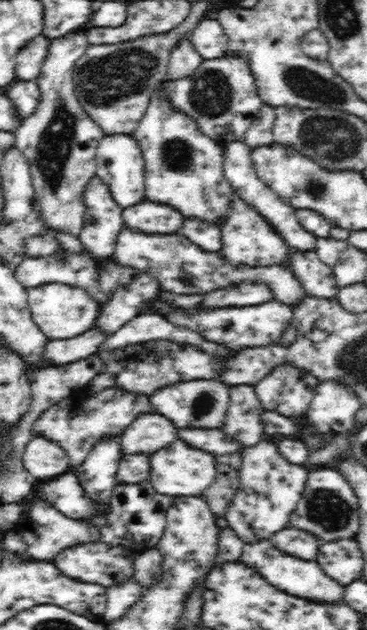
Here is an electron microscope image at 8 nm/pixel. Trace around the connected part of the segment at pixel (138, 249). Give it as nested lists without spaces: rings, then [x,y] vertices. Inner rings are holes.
[[[124,225],[117,234],[117,244],[110,258],[122,267],[137,269],[149,273],[160,283],[163,291],[175,294],[201,294],[216,291],[219,288],[231,287],[239,283],[266,284],[278,302],[295,305],[307,297],[301,280],[290,272],[289,266],[273,265],[267,268],[233,268],[221,259],[219,252],[203,251],[180,233],[146,234],[133,231]]]

